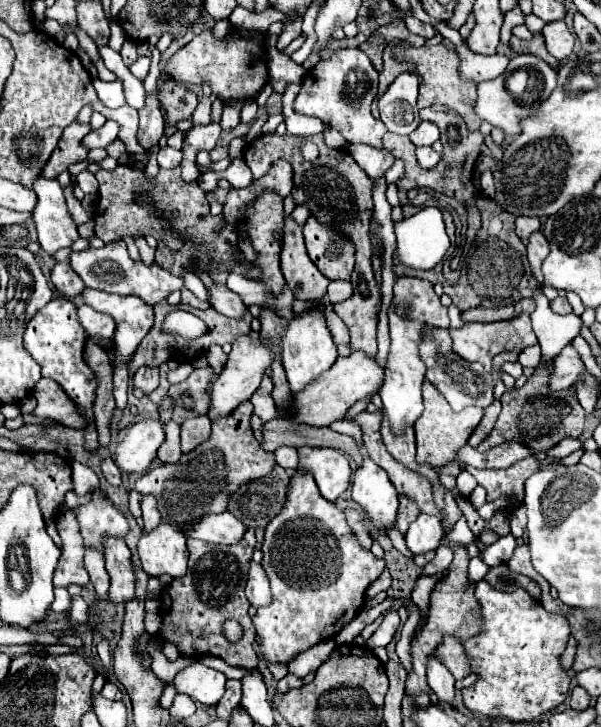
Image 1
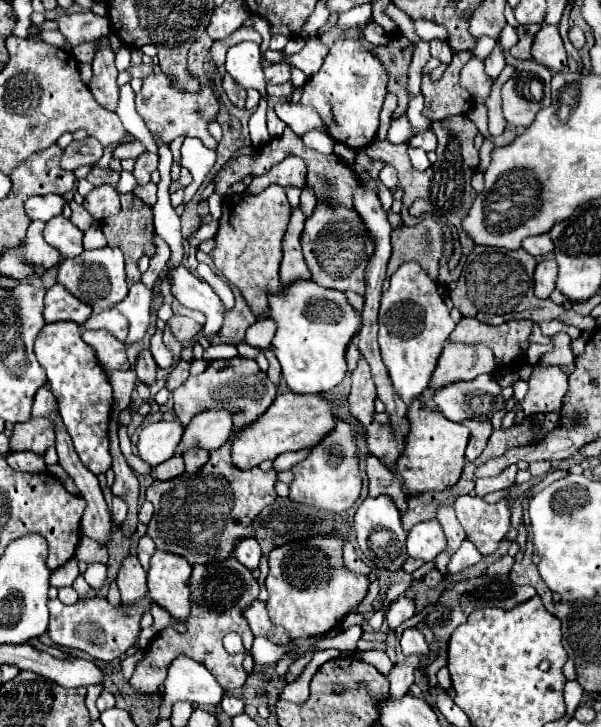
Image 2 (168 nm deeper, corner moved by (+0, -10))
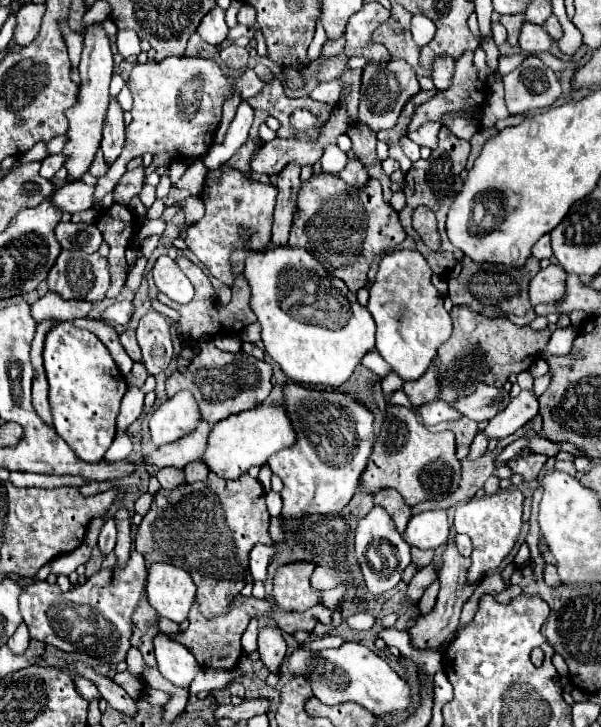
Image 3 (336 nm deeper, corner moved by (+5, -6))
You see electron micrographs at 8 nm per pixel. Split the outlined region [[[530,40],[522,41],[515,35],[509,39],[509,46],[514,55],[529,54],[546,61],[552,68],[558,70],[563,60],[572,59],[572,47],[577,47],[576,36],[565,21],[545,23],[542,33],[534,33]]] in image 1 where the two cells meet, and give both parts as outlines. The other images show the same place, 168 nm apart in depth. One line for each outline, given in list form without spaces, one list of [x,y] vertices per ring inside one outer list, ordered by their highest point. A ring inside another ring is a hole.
[[[552,21],[545,23],[542,29],[542,36],[545,39],[546,49],[559,63],[563,60],[572,59],[572,47],[577,47],[576,36],[565,21]]]
[[[534,33],[534,36],[530,40],[522,41],[515,35],[512,35],[509,39],[509,46],[511,52],[514,55],[517,54],[529,54],[535,55],[536,57],[546,61],[552,68],[558,70],[559,62],[548,53],[546,49],[545,39],[541,33]]]

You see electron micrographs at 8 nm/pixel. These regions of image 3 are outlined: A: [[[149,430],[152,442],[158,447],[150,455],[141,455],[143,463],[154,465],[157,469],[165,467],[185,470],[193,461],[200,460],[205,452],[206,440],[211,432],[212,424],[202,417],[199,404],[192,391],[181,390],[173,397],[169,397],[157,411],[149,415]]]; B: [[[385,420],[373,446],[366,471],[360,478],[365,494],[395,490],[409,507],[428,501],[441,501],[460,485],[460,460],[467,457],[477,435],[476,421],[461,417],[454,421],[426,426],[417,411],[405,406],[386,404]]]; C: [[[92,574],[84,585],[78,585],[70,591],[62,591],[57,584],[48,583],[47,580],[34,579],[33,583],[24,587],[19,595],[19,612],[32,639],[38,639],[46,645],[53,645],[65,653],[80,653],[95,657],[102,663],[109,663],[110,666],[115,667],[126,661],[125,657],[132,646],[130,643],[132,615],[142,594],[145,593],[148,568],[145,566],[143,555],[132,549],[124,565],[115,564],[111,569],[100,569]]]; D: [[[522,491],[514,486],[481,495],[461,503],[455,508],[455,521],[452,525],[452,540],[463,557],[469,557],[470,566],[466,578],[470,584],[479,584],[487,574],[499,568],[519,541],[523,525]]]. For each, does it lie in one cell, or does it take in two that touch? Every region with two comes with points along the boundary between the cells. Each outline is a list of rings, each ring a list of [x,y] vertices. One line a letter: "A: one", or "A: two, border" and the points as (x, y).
A: two, border (203, 420), (188, 434), (173, 442), (163, 444), (158, 448)
B: two, border (427, 426), (430, 432), (452, 432), (455, 456), (459, 460)
C: one
D: two, border (453, 533), (465, 533), (469, 537), (471, 542), (469, 557)

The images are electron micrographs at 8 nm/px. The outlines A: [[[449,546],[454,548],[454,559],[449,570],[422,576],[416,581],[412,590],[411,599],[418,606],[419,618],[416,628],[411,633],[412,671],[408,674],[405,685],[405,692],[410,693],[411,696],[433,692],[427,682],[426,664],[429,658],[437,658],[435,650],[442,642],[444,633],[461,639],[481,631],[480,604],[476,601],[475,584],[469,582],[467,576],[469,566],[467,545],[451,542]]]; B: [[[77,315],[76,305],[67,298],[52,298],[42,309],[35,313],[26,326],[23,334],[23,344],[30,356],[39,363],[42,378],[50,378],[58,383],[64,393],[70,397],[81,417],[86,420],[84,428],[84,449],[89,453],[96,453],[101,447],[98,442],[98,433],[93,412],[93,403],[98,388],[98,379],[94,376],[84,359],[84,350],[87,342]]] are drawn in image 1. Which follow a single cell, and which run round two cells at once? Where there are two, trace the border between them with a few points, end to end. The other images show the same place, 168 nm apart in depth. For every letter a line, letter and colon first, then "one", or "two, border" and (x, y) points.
A: two, border (449, 570), (431, 590), (428, 598), (426, 621), (412, 639)
B: one

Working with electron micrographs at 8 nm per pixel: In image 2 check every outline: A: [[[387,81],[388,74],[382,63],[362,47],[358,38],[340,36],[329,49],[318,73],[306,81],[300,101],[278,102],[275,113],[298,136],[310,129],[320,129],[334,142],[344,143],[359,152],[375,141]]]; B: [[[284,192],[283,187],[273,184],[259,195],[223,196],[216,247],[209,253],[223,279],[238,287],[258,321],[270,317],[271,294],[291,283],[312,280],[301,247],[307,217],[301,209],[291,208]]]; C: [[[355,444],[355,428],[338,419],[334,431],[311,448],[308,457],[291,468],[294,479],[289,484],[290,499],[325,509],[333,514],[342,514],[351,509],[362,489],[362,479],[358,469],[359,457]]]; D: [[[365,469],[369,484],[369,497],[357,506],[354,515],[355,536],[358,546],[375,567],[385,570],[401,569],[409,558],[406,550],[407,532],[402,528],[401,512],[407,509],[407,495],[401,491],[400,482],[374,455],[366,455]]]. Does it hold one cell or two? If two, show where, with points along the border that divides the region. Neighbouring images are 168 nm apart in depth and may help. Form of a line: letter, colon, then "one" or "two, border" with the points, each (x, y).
A: two, border (298, 103), (309, 105), (321, 119), (326, 131)
B: two, border (293, 209), (281, 240), (282, 256), (278, 273), (280, 284), (283, 287)
C: one
D: two, border (369, 496), (386, 494), (400, 512)

